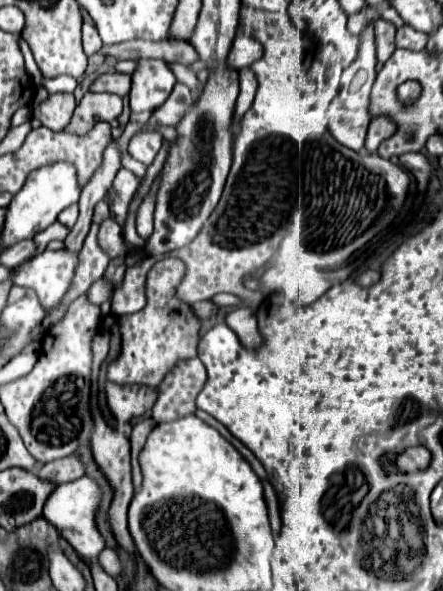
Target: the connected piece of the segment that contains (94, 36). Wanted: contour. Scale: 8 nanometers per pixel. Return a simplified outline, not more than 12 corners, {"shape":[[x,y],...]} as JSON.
{"shape":[[89,23],[83,25],[83,49],[93,55],[101,49],[101,37]]}

